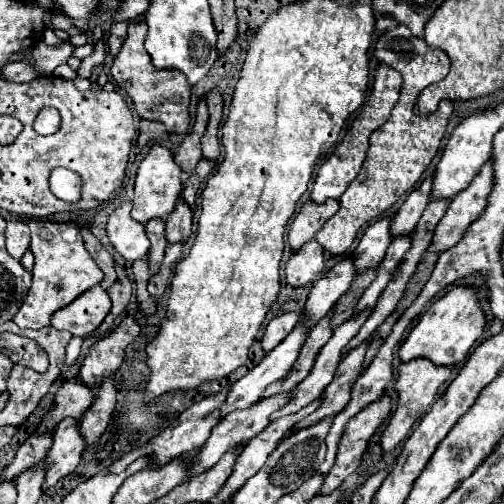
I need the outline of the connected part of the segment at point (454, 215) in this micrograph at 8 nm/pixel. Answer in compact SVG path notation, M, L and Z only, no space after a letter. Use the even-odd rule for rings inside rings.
M488 161L480 169L480 173L472 179L472 183L464 191L452 197L446 215L434 229L434 237L428 247L430 253L442 253L462 239L468 225L482 215L490 187L492 187L492 161Z

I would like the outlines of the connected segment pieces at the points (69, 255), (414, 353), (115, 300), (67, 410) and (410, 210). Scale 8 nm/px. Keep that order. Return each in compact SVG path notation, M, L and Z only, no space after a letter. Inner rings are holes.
M30 219L28 227L32 231L30 249L34 253L32 287L13 321L20 329L40 329L50 325L50 317L58 309L70 305L86 289L98 285L102 281L102 271L86 251L78 225Z
M454 287L450 293L446 293L438 301L434 301L424 311L420 321L414 325L414 329L408 333L408 337L402 341L402 345L398 349L398 357L402 363L408 363L418 357L426 357L434 365L452 367L466 359L470 347L482 335L482 331L484 331L484 313L480 309L476 291L466 289L466 287Z
M116 263L116 273L118 273L118 279L116 279L116 283L108 289L108 295L110 295L110 299L112 299L112 309L110 309L108 317L102 321L102 325L98 327L98 331L96 331L94 335L104 335L104 333L108 333L108 329L110 329L112 323L114 323L114 319L126 309L126 305L128 305L128 301L130 301L130 295L132 295L130 277L126 275L124 267L118 265L118 263Z
M78 377L66 379L62 383L62 387L54 393L54 405L42 417L42 423L40 423L38 431L40 433L52 431L66 417L80 419L84 415L84 411L92 405L92 399L94 399L92 389L88 389Z
M432 177L424 179L420 183L420 187L416 187L408 197L406 201L402 203L400 211L394 215L392 223L390 223L390 233L392 237L400 237L400 235L410 235L416 227L416 223L420 221L420 213L424 211L424 207L428 205L430 201L430 187L432 185Z

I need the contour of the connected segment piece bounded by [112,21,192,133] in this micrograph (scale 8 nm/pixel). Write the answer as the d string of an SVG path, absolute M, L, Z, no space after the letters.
M132 23L128 25L128 37L120 49L120 53L114 57L112 63L112 81L132 99L134 111L142 119L150 121L160 121L166 125L168 133L186 133L190 125L190 89L192 85L188 83L186 75L176 69L156 69L152 65L152 57L144 49L144 37L148 29L146 23Z

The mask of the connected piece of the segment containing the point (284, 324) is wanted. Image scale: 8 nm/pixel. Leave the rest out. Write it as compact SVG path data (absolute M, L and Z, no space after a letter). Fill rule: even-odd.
M282 313L278 317L274 317L266 331L264 331L264 337L262 337L262 349L268 353L272 351L294 327L296 323L300 321L300 313Z

